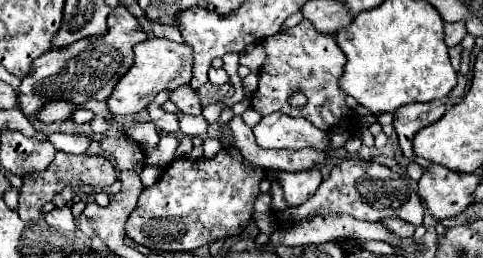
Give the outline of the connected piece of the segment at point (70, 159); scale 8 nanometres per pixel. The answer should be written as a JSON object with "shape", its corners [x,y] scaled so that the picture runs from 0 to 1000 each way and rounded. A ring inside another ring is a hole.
{"shape":[[[133,585],[116,593],[116,616],[99,640],[99,655],[91,663],[66,663],[66,678],[50,678],[46,686],[46,725],[41,725],[41,771],[37,771],[37,833],[50,857],[79,857],[91,849],[91,818],[87,802],[112,771],[116,748],[124,748],[137,725],[149,733],[166,733],[174,717],[186,725],[228,725],[240,702],[240,655],[228,632],[224,609],[211,601],[182,601],[182,593],[166,593],[166,601],[145,601]]]}

